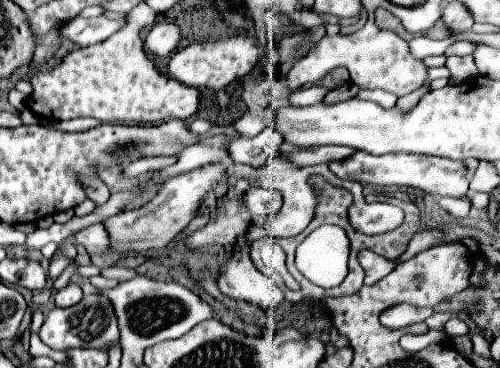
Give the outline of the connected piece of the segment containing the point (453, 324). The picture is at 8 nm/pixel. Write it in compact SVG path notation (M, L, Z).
M458 317L446 321L444 329L446 329L446 333L448 333L450 337L458 337L458 335L466 335L466 333L468 333L468 325L466 325L462 319L458 319Z

